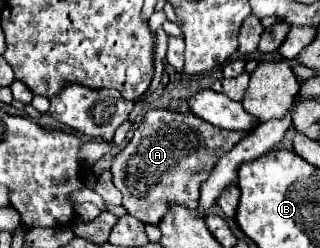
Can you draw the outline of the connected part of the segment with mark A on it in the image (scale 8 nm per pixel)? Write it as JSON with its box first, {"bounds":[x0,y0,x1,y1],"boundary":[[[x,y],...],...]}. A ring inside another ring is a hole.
{"bounds":[111,109,243,225],"boundary":[[[165,109],[147,111],[135,129],[131,143],[117,153],[111,163],[113,183],[123,193],[123,207],[129,215],[149,225],[161,221],[169,203],[197,209],[199,187],[209,177],[215,159],[231,151],[243,137],[243,131],[213,127],[191,113],[171,113]],[[199,167],[203,167],[201,173],[197,173]]]}

